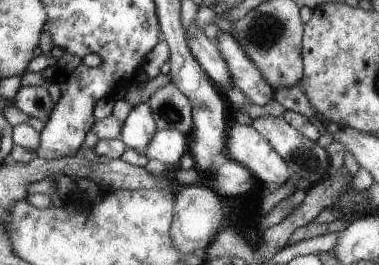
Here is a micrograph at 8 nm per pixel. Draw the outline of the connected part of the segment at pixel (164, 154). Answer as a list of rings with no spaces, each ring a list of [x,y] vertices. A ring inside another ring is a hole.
[[[158,130],[147,146],[149,160],[160,161],[171,168],[178,167],[179,159],[189,153],[190,139],[177,130]]]

